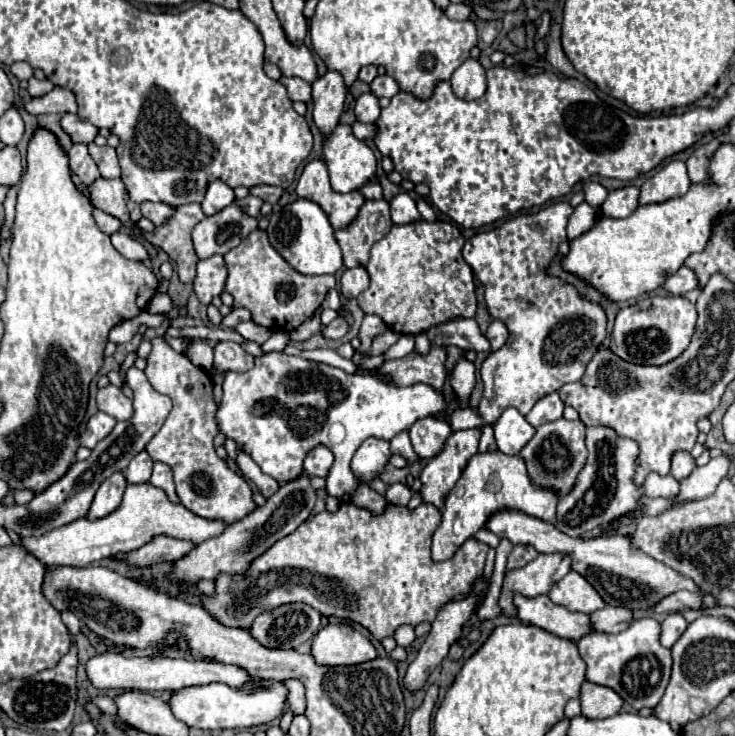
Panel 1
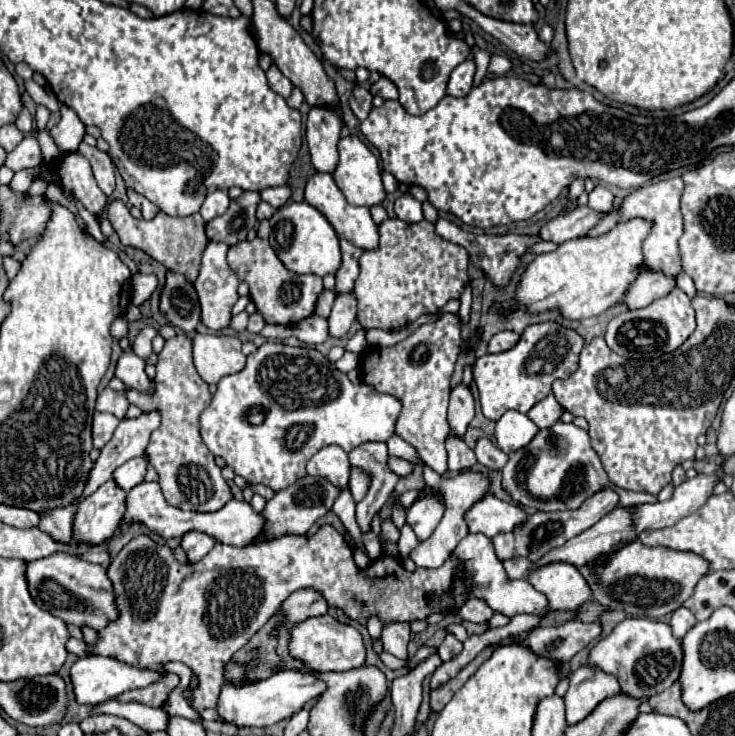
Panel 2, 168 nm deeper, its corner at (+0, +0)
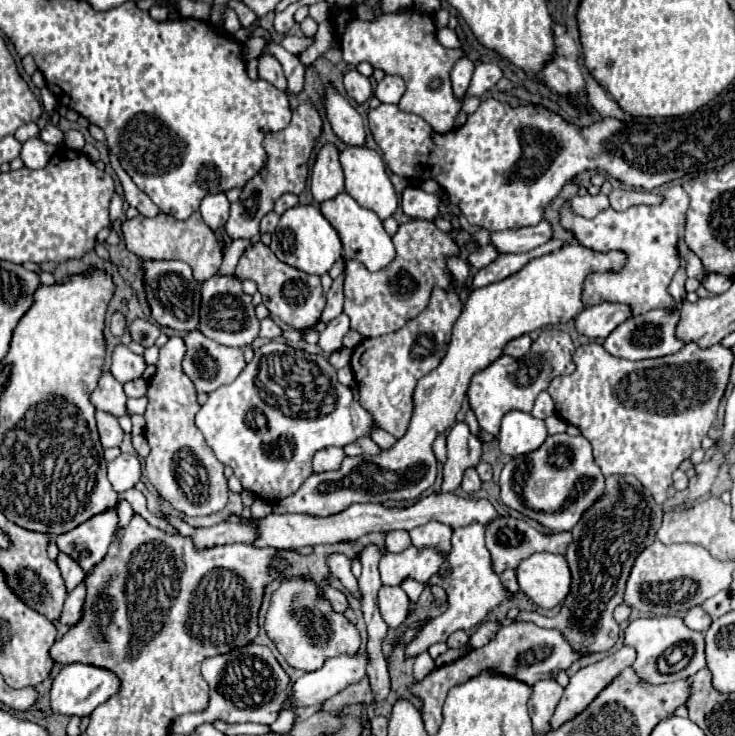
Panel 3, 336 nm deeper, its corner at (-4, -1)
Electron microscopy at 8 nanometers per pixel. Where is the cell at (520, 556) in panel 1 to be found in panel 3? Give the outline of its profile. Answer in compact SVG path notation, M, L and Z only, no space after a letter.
M506 569L502 575L500 575L500 581L504 585L504 589L508 589L510 593L518 593L518 581L516 581L516 573L512 569Z

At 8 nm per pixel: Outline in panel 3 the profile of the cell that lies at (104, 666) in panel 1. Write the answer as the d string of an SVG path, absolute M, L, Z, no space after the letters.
M66 665L60 669L60 673L52 679L50 687L50 707L56 715L90 715L100 703L104 703L108 697L112 697L120 689L118 677L108 669L98 669L92 665Z

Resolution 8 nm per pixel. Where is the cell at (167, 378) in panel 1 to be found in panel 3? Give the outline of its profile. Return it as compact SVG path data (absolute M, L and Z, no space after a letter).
M170 337L160 349L156 373L148 381L148 407L146 419L146 441L150 455L146 457L146 471L150 483L158 489L174 509L184 515L212 515L226 507L228 485L224 477L224 465L216 459L202 433L194 425L194 415L200 405L192 381L182 373L182 357L186 353L182 337Z

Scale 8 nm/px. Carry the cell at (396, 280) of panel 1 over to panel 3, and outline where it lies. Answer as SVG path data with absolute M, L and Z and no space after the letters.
M412 219L404 223L400 225L392 241L396 247L396 259L386 269L370 273L360 261L354 261L354 259L348 261L344 269L344 313L350 317L350 329L358 331L362 337L378 337L378 335L402 329L410 319L414 319L420 311L426 309L434 285L448 287L450 283L450 271L446 269L446 257L458 255L458 247L452 241L452 237L440 231L432 221Z

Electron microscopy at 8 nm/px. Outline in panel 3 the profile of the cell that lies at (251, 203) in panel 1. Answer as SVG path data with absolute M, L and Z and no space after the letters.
M270 211L260 223L260 233L274 233L274 229L278 225L278 219L280 219L280 215L276 211Z

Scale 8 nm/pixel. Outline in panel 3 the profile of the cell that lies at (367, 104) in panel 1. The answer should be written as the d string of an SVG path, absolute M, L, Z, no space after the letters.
M356 69L344 73L344 87L346 87L346 93L352 99L356 99L356 103L364 103L372 95L370 79L364 77L362 73L358 73Z

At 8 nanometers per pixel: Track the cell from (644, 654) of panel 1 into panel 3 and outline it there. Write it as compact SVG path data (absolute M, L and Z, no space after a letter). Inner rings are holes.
M666 615L666 617L650 617L650 619L636 619L628 625L626 629L626 645L634 647L638 651L638 657L634 661L634 669L636 673L644 679L644 681L650 681L650 683L672 683L672 681L678 681L678 679L686 679L690 677L692 673L698 673L700 669L706 667L706 661L704 661L704 633L700 631L692 631L684 625L684 619L682 617L674 617L674 615ZM680 641L688 641L690 647L692 647L692 653L686 653L686 665L682 669L674 669L672 673L660 673L658 669L658 661L662 661L662 655L668 647L672 645L678 645Z

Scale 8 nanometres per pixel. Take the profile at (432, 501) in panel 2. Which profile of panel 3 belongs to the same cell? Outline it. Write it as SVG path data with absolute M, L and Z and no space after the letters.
M430 521L426 525L412 529L410 537L412 537L412 545L422 547L422 549L436 549L442 555L448 555L452 549L452 545L450 545L452 529L438 521Z

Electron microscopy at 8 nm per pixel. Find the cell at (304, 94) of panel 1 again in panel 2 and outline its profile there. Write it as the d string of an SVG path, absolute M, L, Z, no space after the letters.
M272 64L270 66L270 70L266 72L266 78L268 78L268 84L270 84L270 88L274 90L274 92L278 92L280 96L284 96L284 98L288 98L290 94L292 94L292 90L294 90L294 84Z

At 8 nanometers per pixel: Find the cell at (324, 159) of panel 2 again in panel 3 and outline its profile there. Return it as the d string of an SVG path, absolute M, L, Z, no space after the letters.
M324 145L316 157L312 169L312 197L320 205L344 191L344 173L338 161L338 149L334 145Z

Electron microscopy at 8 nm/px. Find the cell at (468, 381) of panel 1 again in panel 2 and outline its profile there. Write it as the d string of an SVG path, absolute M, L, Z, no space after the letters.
M460 382L450 392L450 408L448 408L448 420L450 420L450 432L456 436L464 436L470 420L474 418L474 396L470 388Z

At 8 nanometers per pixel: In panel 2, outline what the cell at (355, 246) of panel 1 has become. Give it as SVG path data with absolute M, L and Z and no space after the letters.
M340 240L342 250L342 266L336 272L336 292L350 292L354 288L356 276L360 274L360 256L364 254L364 248L356 248L348 240Z

